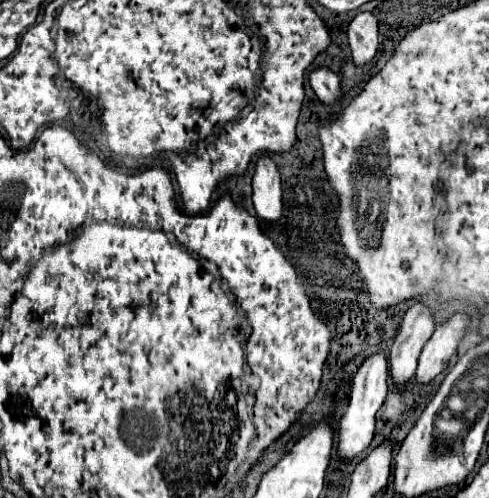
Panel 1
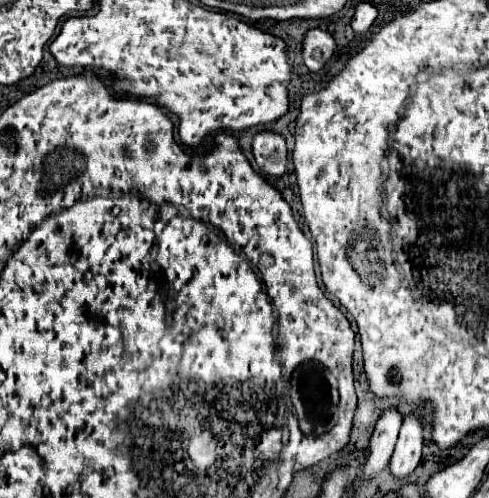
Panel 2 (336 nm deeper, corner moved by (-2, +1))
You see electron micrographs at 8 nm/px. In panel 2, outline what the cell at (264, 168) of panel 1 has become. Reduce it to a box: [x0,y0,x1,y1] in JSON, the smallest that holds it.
[252,132,286,176]

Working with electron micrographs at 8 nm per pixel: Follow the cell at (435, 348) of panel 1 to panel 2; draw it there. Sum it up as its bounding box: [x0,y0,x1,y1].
[390,414,422,480]

